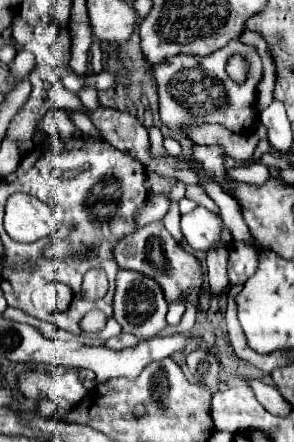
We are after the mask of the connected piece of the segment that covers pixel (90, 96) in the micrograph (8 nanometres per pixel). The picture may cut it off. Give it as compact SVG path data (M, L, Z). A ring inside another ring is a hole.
M86 87L82 93L78 93L78 97L80 97L80 101L82 101L88 109L98 109L98 105L100 105L100 101L98 101L98 91L96 91L96 89Z

